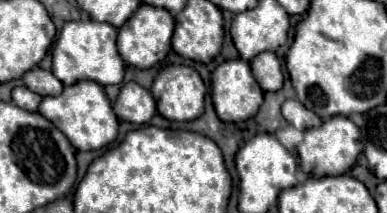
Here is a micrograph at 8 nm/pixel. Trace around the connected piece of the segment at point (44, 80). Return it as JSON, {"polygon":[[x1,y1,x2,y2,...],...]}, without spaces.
{"polygon":[[32,67,28,73,24,73,22,79,28,89,32,89,34,93,38,93,42,97,60,95,64,89,64,85,50,71,44,71,40,67]]}

